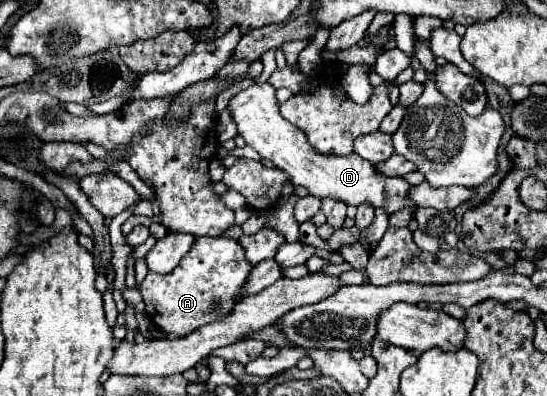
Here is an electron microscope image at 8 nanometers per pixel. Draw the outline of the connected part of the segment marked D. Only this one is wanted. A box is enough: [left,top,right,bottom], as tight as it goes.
[228,82,416,216]

